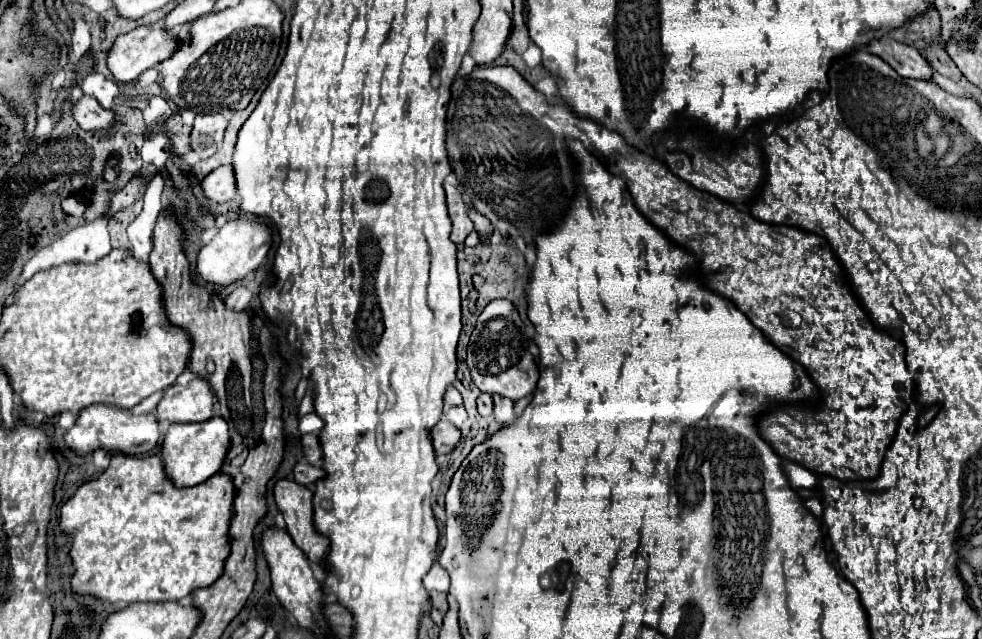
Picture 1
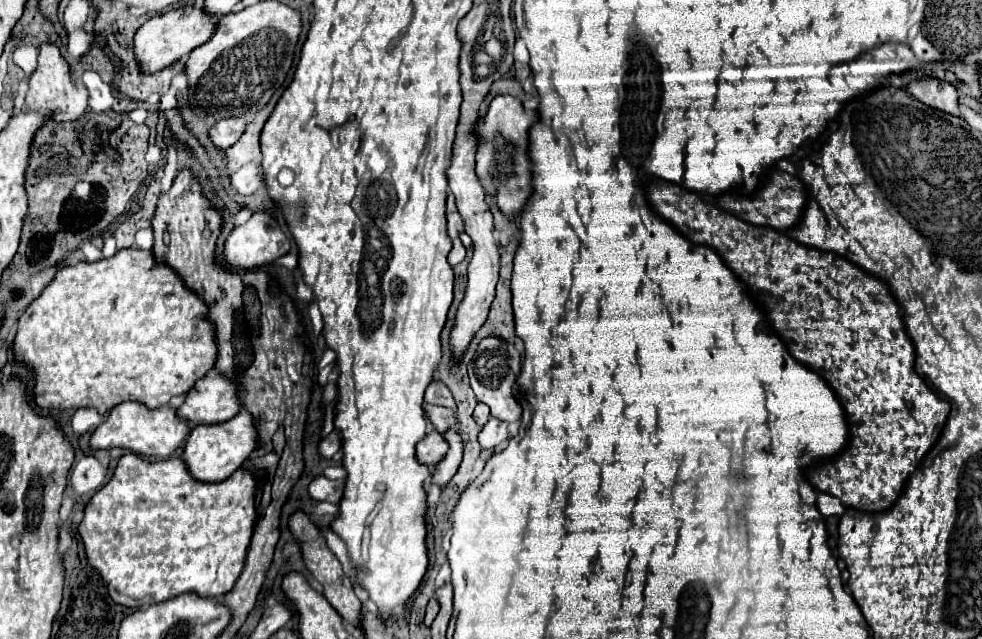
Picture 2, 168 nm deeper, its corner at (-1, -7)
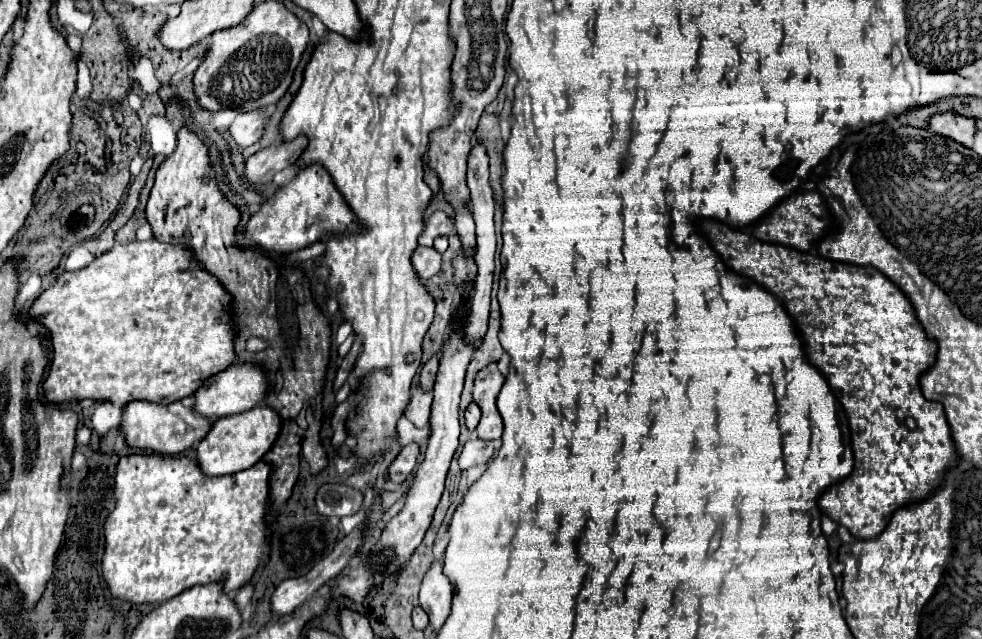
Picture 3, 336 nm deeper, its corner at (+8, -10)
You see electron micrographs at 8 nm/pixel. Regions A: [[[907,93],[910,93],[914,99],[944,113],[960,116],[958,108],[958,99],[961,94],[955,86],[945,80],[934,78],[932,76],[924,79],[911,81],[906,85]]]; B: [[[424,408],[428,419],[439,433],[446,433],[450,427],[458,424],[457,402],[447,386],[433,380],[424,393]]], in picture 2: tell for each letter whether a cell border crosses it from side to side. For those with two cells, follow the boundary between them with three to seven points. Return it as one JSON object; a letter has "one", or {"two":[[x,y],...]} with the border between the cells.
{"A":"one","B":{"two":[[424,403],[437,404],[455,410]]}}

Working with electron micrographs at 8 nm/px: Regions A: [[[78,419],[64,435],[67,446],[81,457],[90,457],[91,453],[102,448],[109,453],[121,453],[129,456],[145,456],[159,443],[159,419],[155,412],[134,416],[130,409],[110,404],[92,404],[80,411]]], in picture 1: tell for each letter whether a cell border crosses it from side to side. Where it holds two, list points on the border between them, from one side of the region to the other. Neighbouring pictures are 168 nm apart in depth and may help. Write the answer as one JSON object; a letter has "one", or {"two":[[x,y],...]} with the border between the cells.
{"A":"one"}

